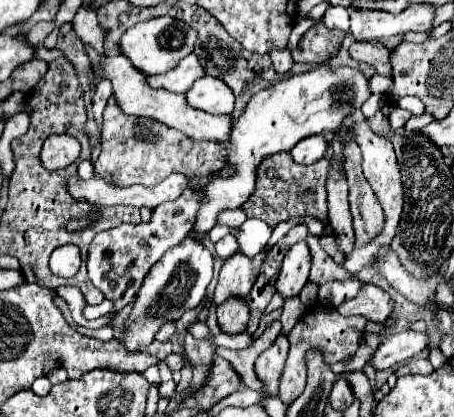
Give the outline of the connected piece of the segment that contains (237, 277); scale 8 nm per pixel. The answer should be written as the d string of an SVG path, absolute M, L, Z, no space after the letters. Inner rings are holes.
M265 249L261 253L257 253L255 257L247 257L241 251L237 251L229 259L225 259L223 269L219 273L219 283L215 287L213 301L219 305L229 295L247 297L255 279L257 279L257 275L259 275L259 269L261 269L261 263L263 263L265 255L267 255Z

